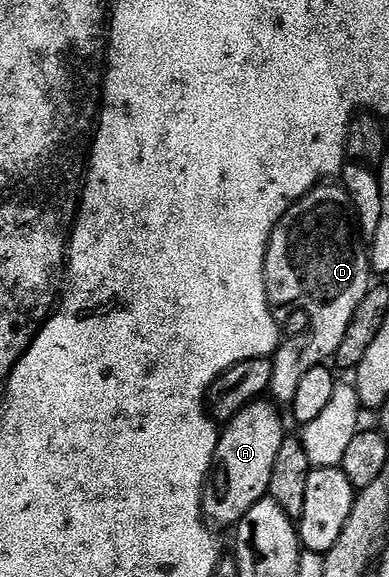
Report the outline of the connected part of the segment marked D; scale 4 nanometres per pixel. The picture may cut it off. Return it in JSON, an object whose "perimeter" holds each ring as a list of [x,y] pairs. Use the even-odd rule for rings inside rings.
{"perimeter":[[[324,182],[313,187],[301,200],[296,201],[288,212],[276,223],[276,229],[268,240],[268,253],[264,259],[264,285],[268,295],[269,308],[277,321],[285,322],[294,308],[304,308],[306,315],[312,319],[308,332],[296,336],[293,340],[285,339],[278,349],[278,358],[272,360],[272,381],[268,387],[271,399],[280,406],[291,406],[294,394],[302,377],[314,366],[331,361],[342,345],[347,328],[363,302],[370,287],[370,252],[360,241],[358,221],[352,207],[352,199],[343,187]]]}

